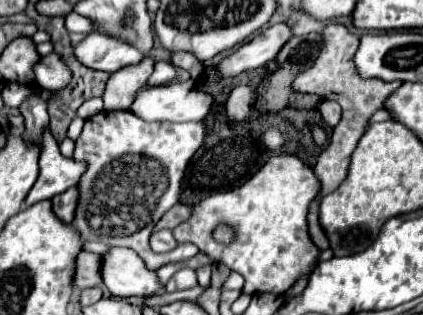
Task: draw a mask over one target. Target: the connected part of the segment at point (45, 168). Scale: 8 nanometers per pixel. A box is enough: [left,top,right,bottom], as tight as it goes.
[24,129,86,205]

